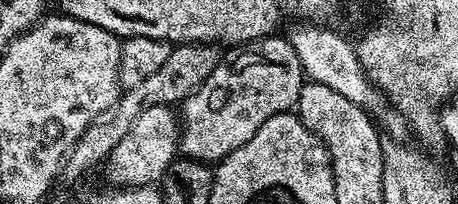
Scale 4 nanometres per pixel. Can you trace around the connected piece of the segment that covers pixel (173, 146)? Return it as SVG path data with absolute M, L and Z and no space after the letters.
M150 106L126 130L122 142L110 150L106 161L108 176L117 188L146 188L163 181L166 170L177 159L180 146L180 121L177 113L169 106Z

